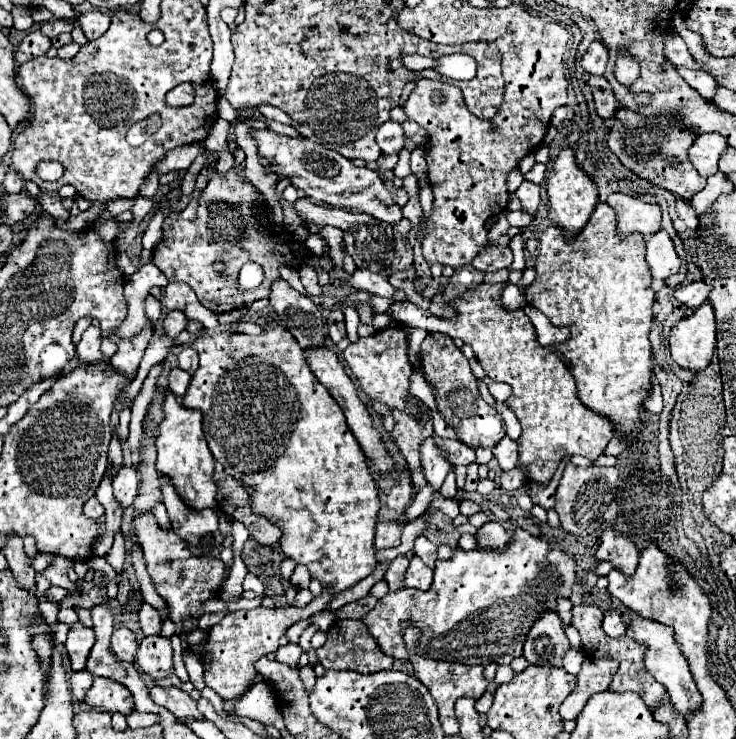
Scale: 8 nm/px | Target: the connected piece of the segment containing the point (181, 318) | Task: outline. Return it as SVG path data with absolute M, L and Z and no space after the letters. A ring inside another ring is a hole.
M172 310L164 318L164 332L166 332L168 338L176 338L186 328L186 324L188 324L188 320L186 320L184 312L182 310Z

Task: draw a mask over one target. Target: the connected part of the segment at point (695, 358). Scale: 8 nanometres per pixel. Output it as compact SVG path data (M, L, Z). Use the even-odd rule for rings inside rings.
M704 302L690 318L676 322L670 330L672 360L692 372L704 370L716 346L716 320L710 302Z

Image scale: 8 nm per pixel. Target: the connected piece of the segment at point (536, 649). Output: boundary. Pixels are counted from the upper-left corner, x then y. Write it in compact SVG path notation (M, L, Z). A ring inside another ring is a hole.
M546 612L536 620L526 638L524 658L536 666L562 666L562 658L568 650L570 642L560 616L556 612Z

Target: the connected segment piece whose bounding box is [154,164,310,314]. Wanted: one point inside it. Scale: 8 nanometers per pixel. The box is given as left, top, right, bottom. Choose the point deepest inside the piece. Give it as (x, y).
(223, 223)

